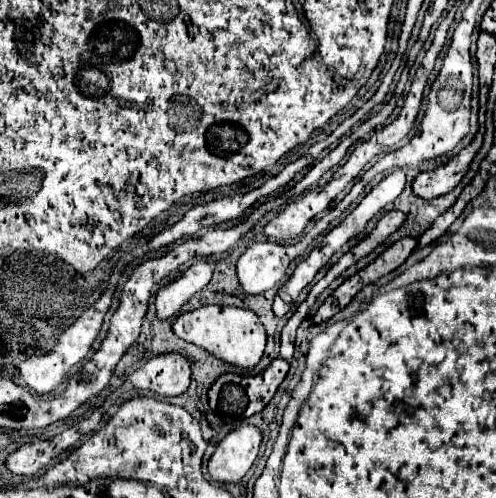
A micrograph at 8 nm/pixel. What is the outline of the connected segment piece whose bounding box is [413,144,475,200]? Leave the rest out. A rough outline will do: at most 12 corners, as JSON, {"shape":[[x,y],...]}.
{"shape":[[475,144],[445,166],[419,174],[415,194],[433,200],[451,192],[467,174]]}

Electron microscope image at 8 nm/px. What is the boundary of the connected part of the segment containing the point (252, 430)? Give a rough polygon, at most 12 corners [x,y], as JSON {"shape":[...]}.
{"shape":[[231,430],[209,460],[215,482],[239,482],[255,462],[261,432]]}

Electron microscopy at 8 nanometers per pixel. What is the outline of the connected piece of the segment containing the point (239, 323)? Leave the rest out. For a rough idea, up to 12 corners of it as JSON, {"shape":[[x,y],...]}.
{"shape":[[201,306],[175,320],[185,342],[245,370],[267,334],[257,314]]}

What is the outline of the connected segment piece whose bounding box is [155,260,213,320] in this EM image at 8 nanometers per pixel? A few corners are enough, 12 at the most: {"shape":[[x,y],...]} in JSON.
{"shape":[[199,260],[155,296],[157,318],[181,306],[209,284],[209,262]]}

